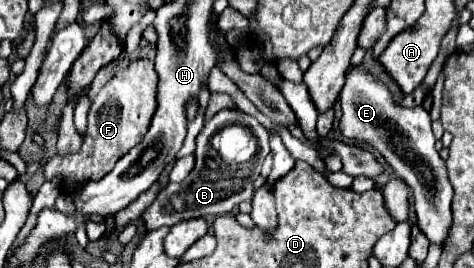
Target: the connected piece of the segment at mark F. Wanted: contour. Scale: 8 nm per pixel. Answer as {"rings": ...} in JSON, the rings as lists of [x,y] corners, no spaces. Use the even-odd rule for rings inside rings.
{"rings":[[[148,58],[132,60],[124,72],[108,80],[92,100],[82,148],[76,154],[56,154],[48,158],[48,162],[44,164],[44,178],[60,178],[60,186],[72,194],[82,184],[106,176],[106,172],[110,172],[114,164],[122,156],[126,156],[126,152],[130,152],[130,148],[134,148],[134,144],[138,144],[138,140],[142,140],[142,136],[146,134],[156,108],[156,84],[158,74],[154,72],[154,62]]]}

